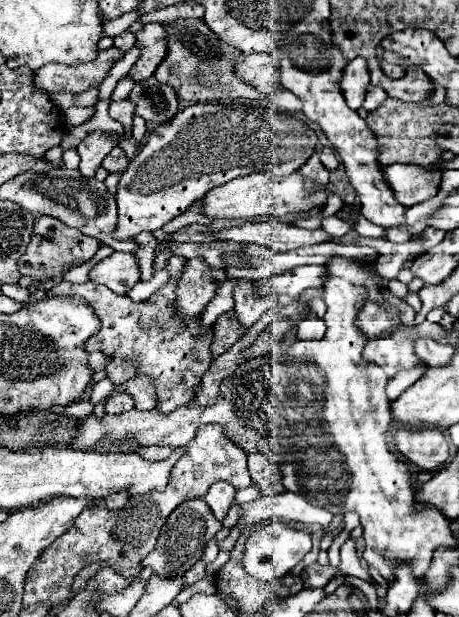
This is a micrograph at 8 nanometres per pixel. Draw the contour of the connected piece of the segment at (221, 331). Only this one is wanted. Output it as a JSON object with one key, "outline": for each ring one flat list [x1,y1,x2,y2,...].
{"outline":[[229,310,229,312,225,312,217,318,217,322,213,326,213,332,215,332,215,340,213,340,211,352,213,352,215,358,221,356,223,352,227,352,245,334,245,330,243,330,243,326,237,320,233,310]]}

